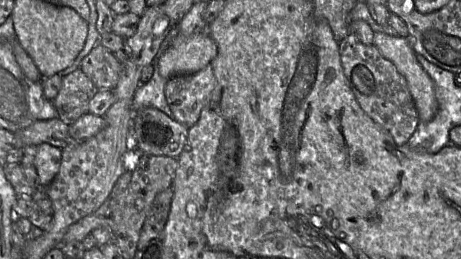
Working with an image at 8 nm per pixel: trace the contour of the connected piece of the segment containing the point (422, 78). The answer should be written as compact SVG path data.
M374 32L374 46L406 79L421 122L431 121L438 111L434 83L417 60L410 38Z

